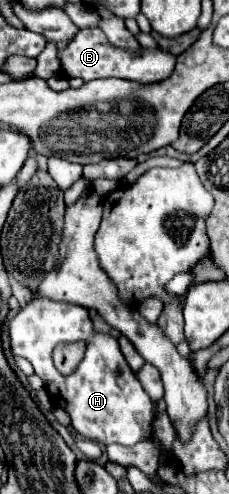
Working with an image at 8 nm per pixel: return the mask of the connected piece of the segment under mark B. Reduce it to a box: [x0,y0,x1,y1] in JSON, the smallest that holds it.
[58,28,176,84]

